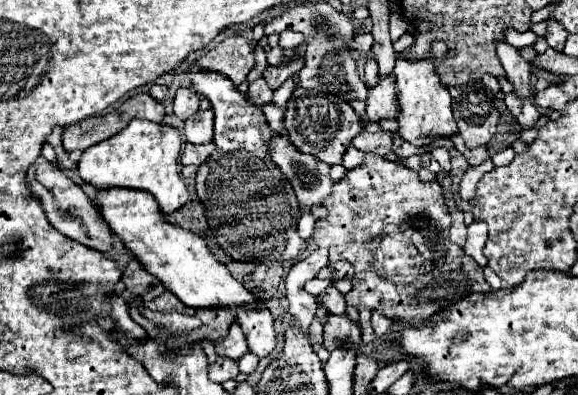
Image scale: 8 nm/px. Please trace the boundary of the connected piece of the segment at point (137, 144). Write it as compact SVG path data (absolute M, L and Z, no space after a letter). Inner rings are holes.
M135 118L123 132L87 148L77 164L77 174L81 176L81 180L95 186L97 190L131 188L149 192L157 200L161 214L169 216L175 210L183 208L189 200L189 192L185 188L177 164L179 150L181 150L179 130L165 124Z

